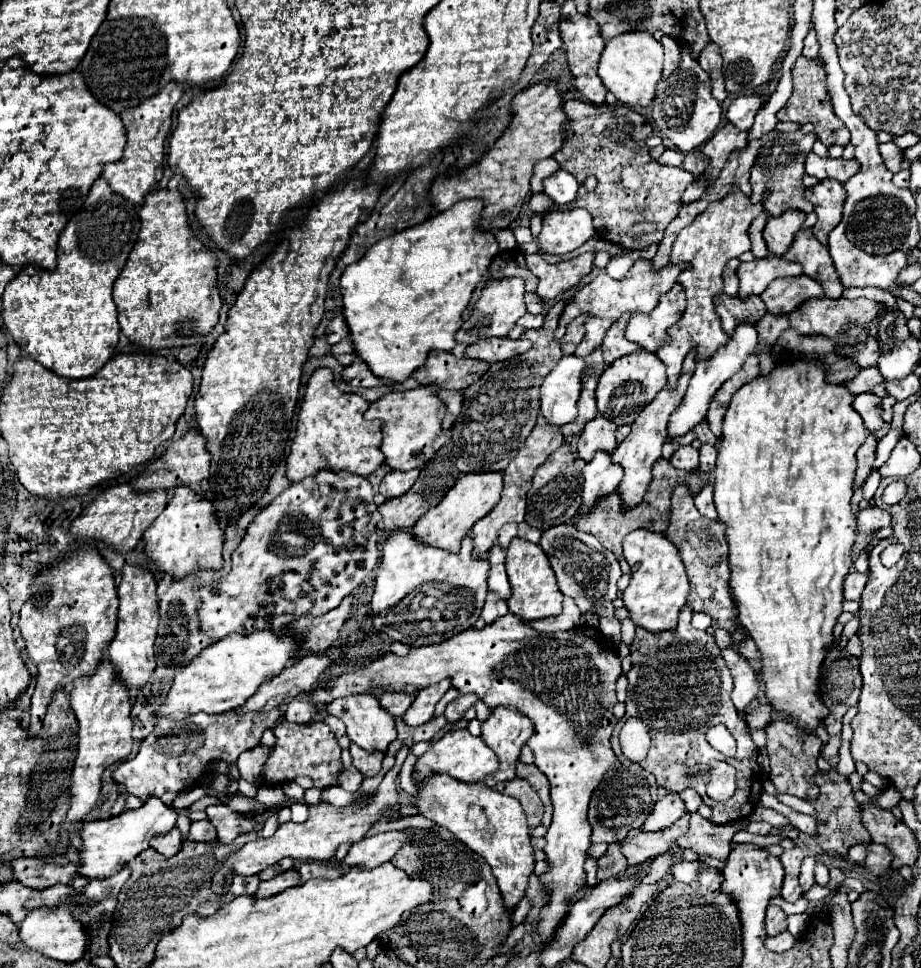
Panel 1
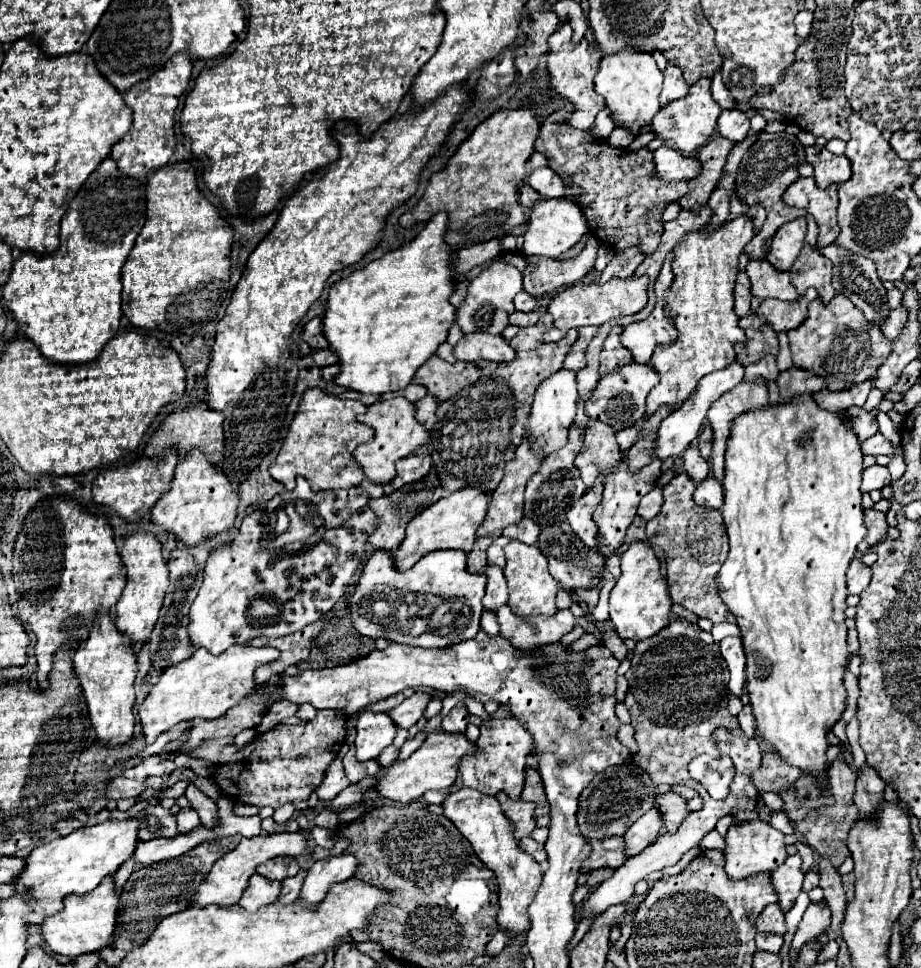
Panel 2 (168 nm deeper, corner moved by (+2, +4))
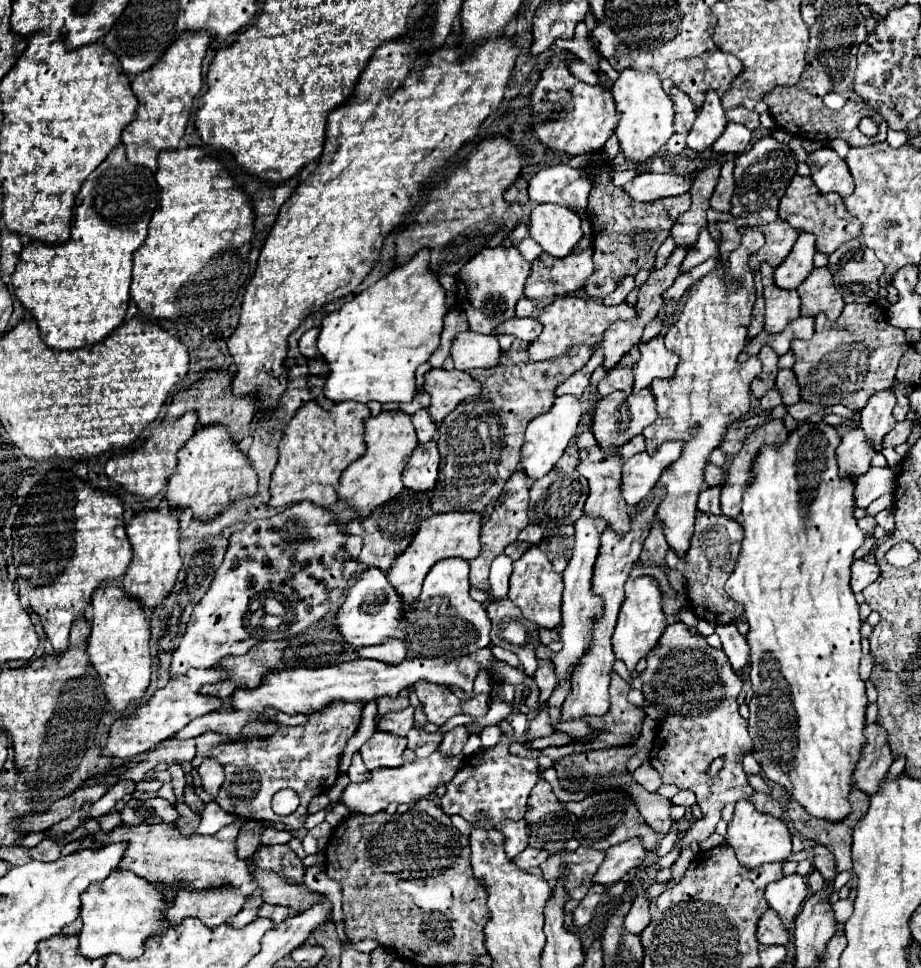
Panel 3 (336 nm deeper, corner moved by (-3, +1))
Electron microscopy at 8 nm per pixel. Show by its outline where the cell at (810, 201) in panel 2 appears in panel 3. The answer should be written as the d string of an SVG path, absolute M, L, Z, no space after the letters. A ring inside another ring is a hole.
M796 175L786 191L786 195L780 199L780 217L786 219L792 227L796 227L798 231L808 231L816 235L816 249L820 253L834 253L842 243L856 239L860 235L860 221L854 219L850 213L846 213L846 205L842 201L842 197L838 197L838 193L818 193L818 187L814 185L814 181L810 181L810 177L802 177Z

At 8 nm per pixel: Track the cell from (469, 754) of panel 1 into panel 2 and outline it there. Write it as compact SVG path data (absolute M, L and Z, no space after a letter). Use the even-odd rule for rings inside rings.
M431 732L419 750L415 750L407 760L393 762L385 768L381 776L375 778L375 790L379 796L397 800L401 804L409 804L419 800L427 790L447 790L455 782L457 774L457 762L469 754L475 752L477 746L471 744L463 734L443 734L443 732Z

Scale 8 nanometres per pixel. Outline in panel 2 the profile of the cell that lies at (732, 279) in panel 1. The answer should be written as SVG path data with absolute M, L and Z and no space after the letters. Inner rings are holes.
M745 272L737 274L737 290L735 290L735 310L737 316L749 316L751 312L751 282Z

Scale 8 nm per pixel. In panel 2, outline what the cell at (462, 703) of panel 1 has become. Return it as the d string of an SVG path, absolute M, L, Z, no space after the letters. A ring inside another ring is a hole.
M459 702L445 718L441 724L441 730L447 734L463 734L469 724L469 712L465 708L465 702Z

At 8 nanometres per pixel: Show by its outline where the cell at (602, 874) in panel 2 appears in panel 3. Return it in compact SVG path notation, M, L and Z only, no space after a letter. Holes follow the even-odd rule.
M594 883L590 889L588 889L588 893L586 893L586 897L580 901L580 905L574 909L574 925L576 927L582 927L582 925L588 925L590 923L590 919L594 917L594 911L600 907L600 903L602 903L602 897L604 897L604 893L606 893L606 887L604 885L598 885L598 883Z

